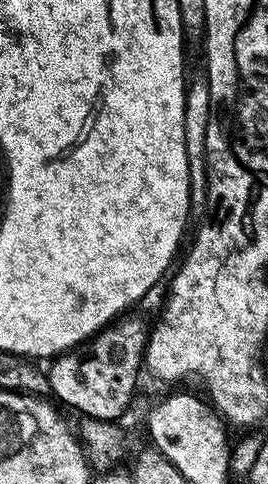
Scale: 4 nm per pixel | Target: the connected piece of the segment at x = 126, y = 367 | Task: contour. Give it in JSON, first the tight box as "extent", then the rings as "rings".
{"extent":[46,314,149,421],"rings":[[[135,314],[116,319],[96,332],[86,344],[54,357],[50,361],[51,368],[46,369],[50,393],[86,419],[120,421],[133,400],[139,368],[141,372],[145,364],[149,328],[131,315]]]}

